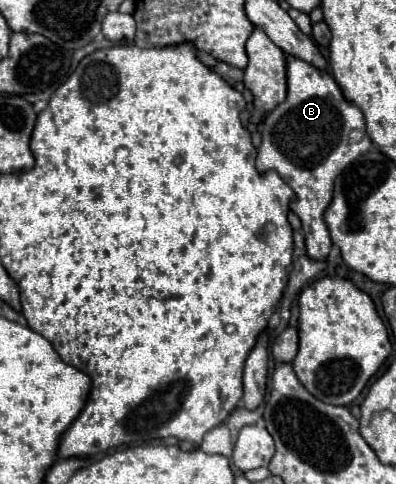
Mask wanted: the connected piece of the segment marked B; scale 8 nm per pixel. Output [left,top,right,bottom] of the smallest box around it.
[257,55,371,259]

